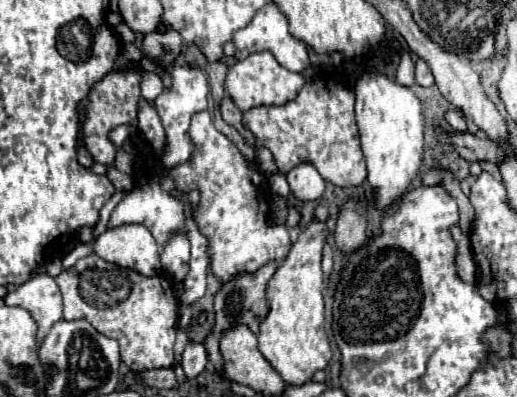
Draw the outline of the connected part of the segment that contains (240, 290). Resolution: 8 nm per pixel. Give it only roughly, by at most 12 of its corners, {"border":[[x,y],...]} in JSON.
{"border":[[277,261],[233,275],[215,293],[215,327],[205,339],[219,367],[219,333],[245,323],[255,335],[269,313],[265,291]]}

